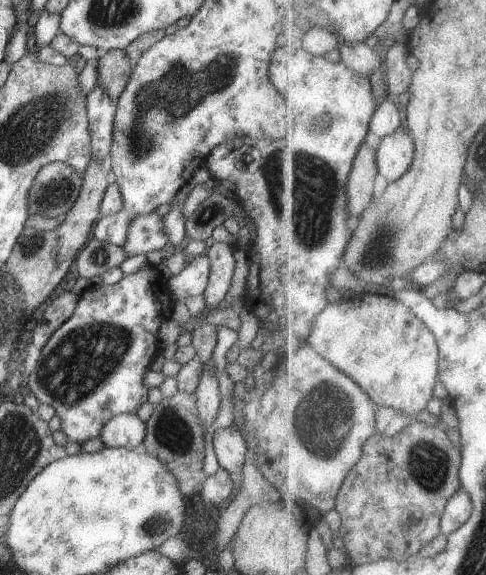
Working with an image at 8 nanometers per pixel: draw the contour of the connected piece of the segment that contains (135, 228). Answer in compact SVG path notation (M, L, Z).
M155 212L136 216L129 226L128 237L123 244L126 258L147 254L152 250L161 250L167 244L168 238L164 229L162 217Z

